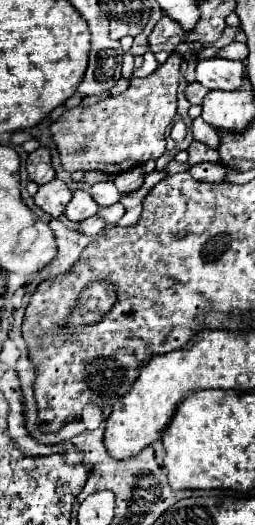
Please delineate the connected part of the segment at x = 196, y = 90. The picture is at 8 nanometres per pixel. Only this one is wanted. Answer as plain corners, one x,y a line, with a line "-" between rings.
191,83
191,85
187,87
185,95
187,95
189,103
193,103
193,105
201,105
203,99
205,99
205,95
207,95
207,87
203,87
201,83

